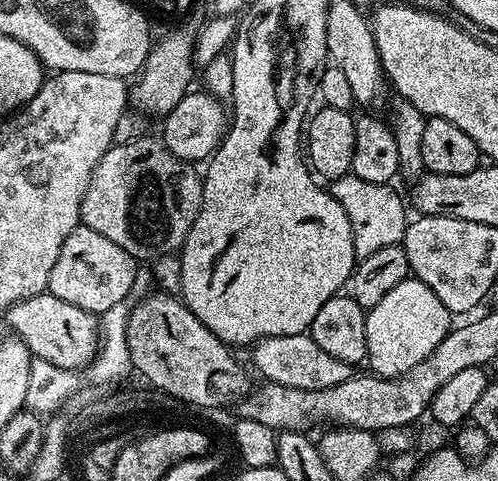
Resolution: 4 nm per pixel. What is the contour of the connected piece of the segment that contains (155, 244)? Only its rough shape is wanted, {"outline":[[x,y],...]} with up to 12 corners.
{"outline":[[152,134],[113,144],[80,224],[137,261],[179,253],[204,182]]}

